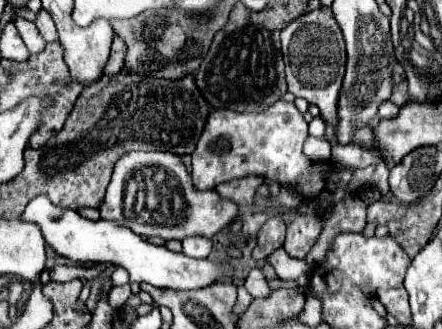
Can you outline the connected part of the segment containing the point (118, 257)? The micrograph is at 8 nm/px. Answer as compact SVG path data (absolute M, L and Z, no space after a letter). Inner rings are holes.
M36 196L22 212L20 220L40 226L44 242L54 250L56 256L68 258L72 262L94 262L94 264L112 264L126 268L130 274L129 282L123 286L113 287L108 297L113 308L120 307L128 300L133 282L138 284L148 282L152 286L172 288L172 290L194 290L216 282L220 276L230 276L232 272L230 266L224 264L218 266L210 260L196 260L196 258L188 258L186 254L170 252L166 246L154 246L144 238L140 238L138 234L134 234L130 228L120 226L112 220L92 222L88 218L82 218L76 210L52 204L46 196Z

